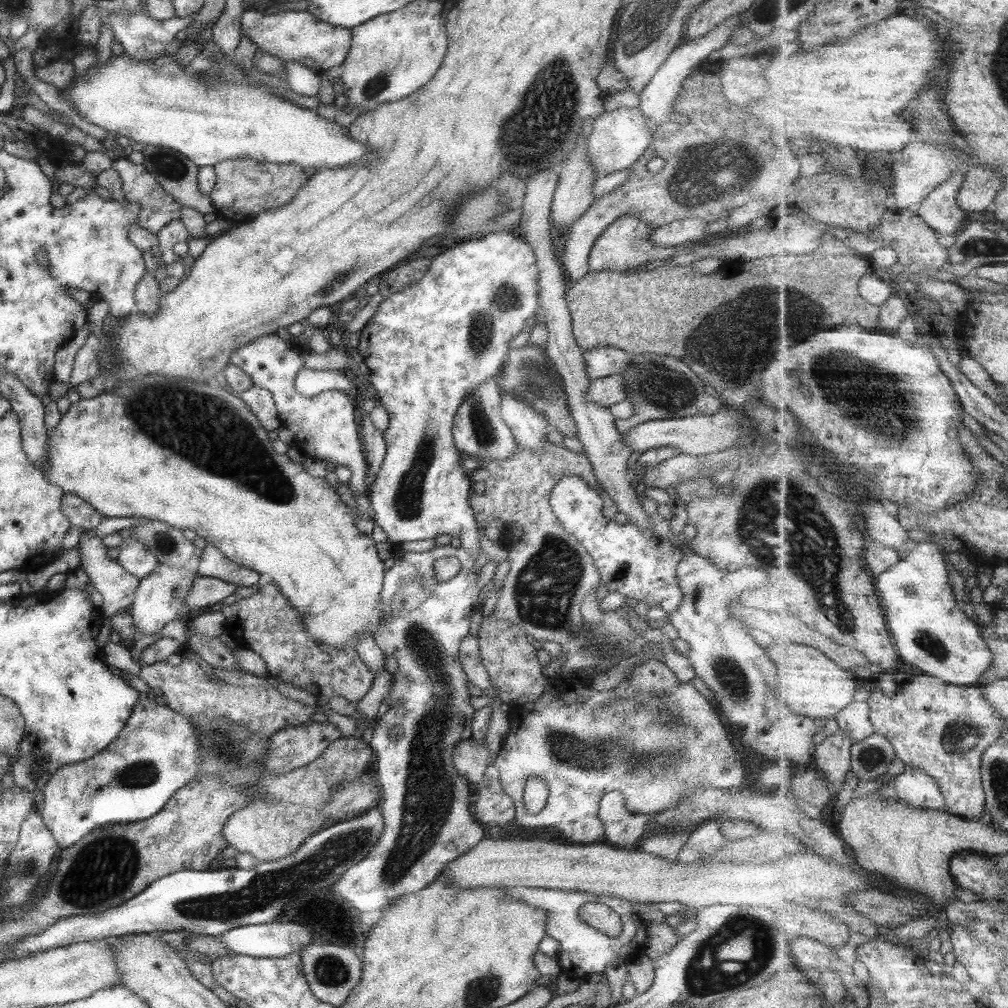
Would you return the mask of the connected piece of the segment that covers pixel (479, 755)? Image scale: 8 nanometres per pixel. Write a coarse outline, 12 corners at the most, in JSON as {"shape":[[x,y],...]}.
{"shape":[[483,742],[454,743],[453,770],[475,792],[493,757]]}

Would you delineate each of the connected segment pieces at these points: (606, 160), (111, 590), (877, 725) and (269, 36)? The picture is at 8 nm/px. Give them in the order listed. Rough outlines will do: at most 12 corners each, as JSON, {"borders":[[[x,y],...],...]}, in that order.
{"borders":[[[637,108],[603,111],[587,136],[592,173],[627,170],[649,145]],[[92,531],[76,543],[79,568],[101,594],[102,617],[129,609],[139,579],[107,556]],[[915,672],[867,701],[875,734],[981,820],[1007,722],[982,687]],[[305,11],[262,15],[241,34],[256,48],[321,72],[339,67],[351,29]]]}

